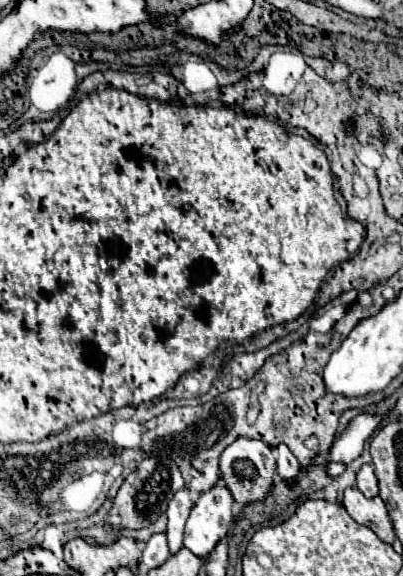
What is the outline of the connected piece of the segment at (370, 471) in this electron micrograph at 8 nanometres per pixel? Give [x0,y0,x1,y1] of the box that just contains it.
[356,465,378,497]

